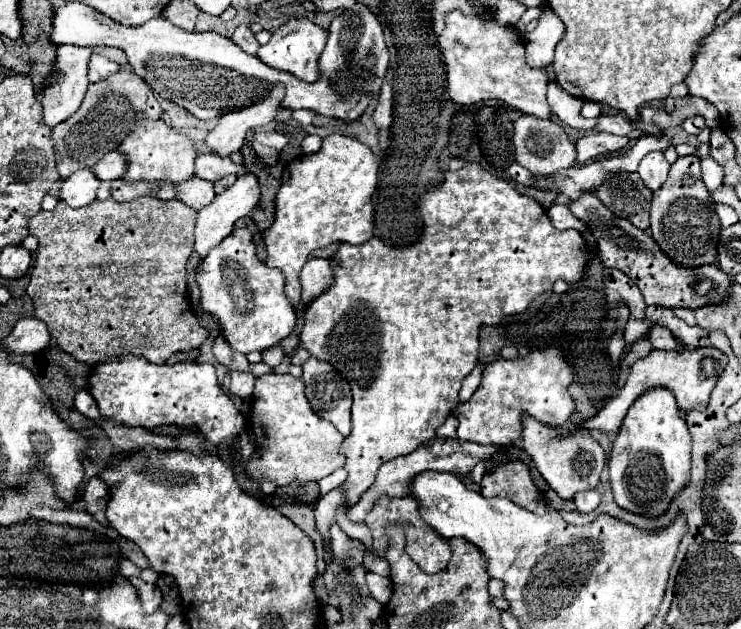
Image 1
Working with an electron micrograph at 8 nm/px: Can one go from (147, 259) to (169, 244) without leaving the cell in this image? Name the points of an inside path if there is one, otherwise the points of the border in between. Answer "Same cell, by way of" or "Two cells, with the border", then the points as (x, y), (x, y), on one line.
Same cell, by way of (158, 249)

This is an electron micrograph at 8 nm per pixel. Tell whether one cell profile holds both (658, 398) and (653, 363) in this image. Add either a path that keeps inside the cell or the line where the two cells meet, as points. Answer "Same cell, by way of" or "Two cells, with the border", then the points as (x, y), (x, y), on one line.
Two cells, with the border (632, 406), (642, 394), (645, 394), (645, 391), (661, 386), (668, 387), (673, 391), (678, 410), (683, 412)

